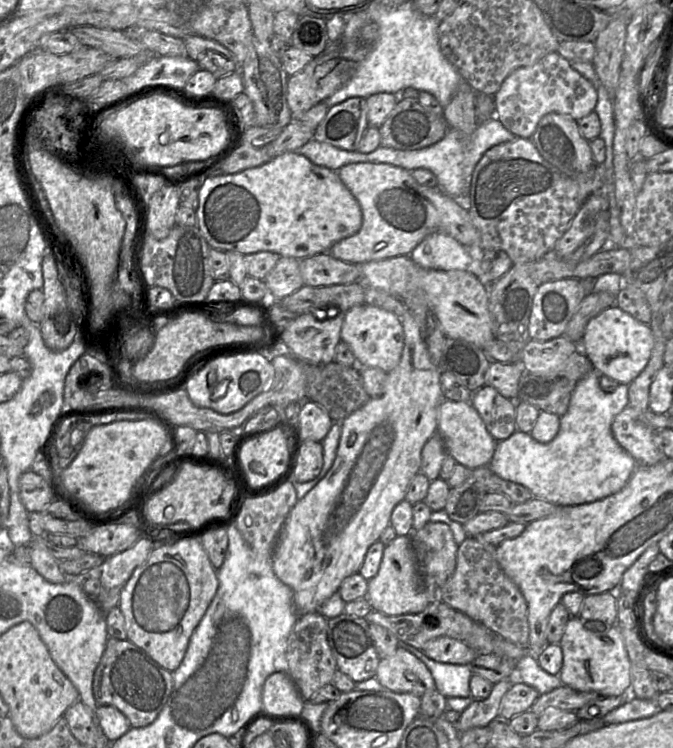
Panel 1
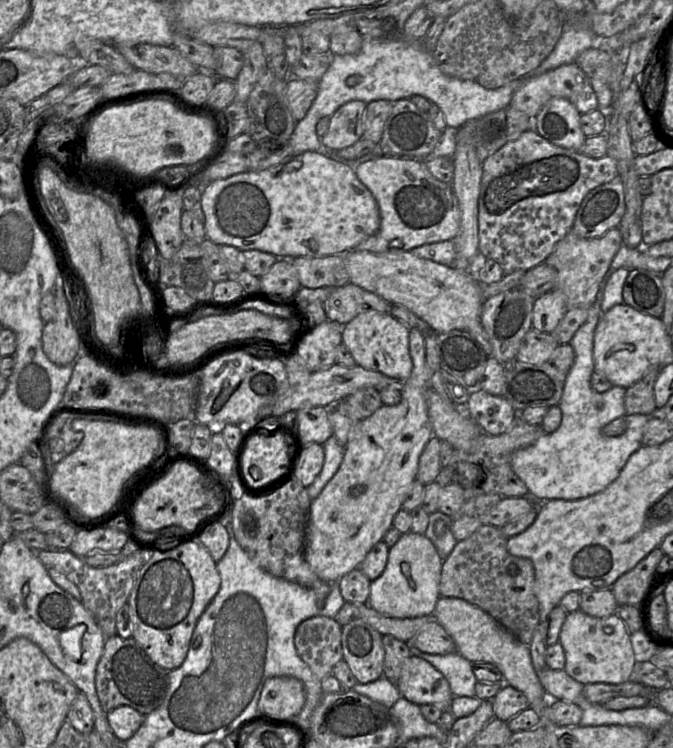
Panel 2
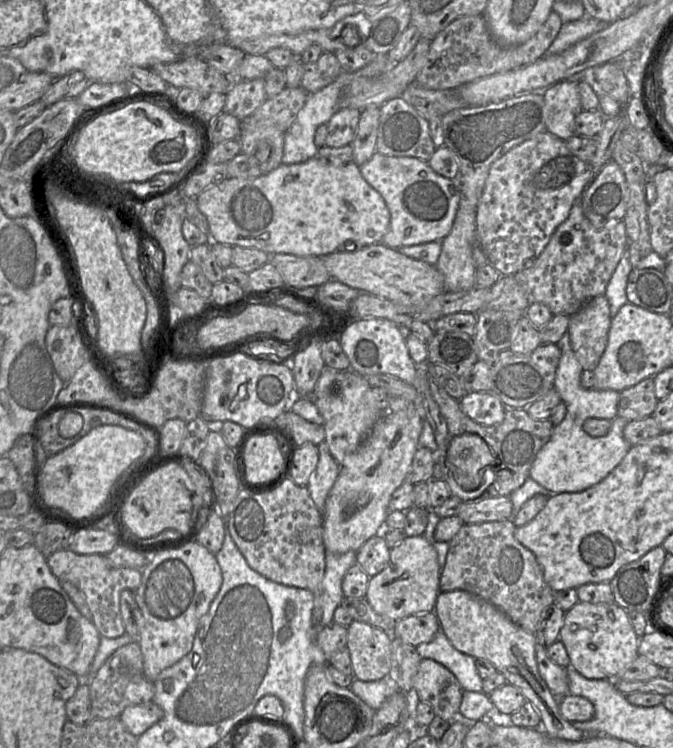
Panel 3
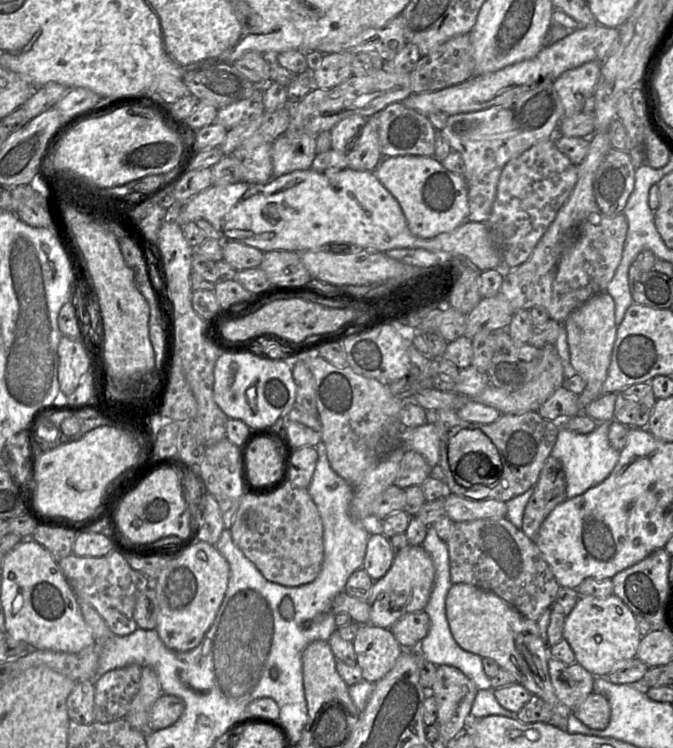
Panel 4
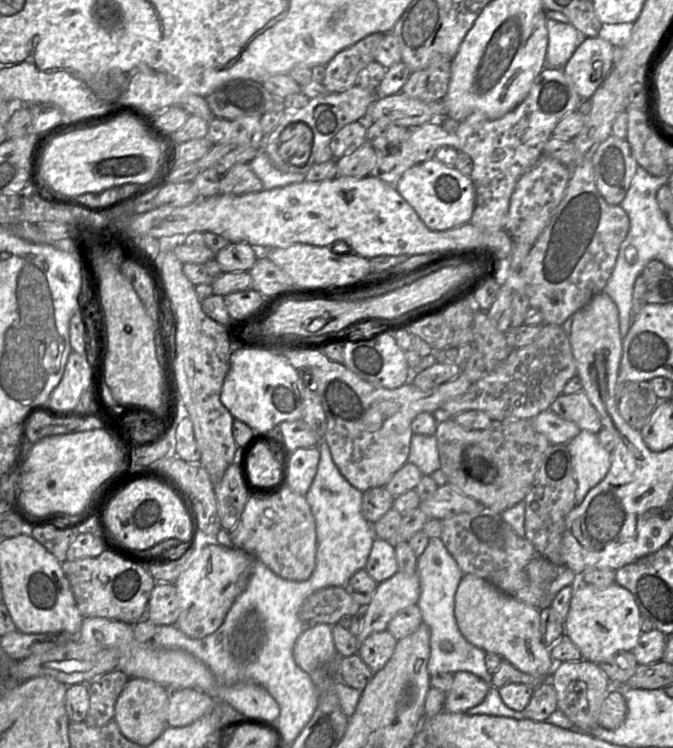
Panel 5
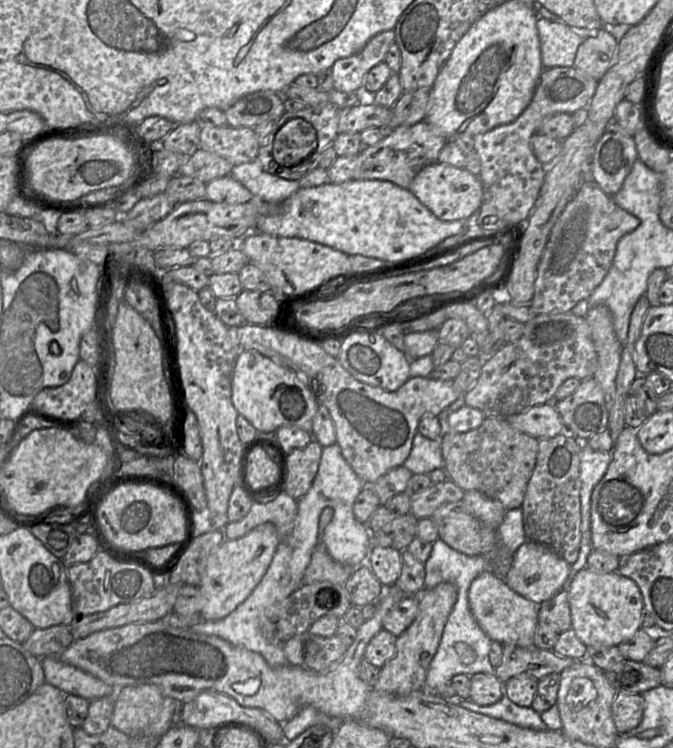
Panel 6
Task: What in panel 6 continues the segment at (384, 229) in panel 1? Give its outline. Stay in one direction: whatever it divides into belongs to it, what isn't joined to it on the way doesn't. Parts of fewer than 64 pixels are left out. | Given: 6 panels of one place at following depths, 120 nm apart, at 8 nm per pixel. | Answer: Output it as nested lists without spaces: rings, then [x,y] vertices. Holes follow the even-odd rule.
[[[435,162],[423,167],[411,181],[408,190],[443,221],[466,220],[479,209],[483,198],[480,178],[465,168]]]

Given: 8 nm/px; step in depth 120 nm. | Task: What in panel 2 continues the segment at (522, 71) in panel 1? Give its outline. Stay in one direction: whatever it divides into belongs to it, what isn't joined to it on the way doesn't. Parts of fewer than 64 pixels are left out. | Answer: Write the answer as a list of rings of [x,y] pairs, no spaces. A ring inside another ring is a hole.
[[[564,64],[545,73],[526,78],[515,90],[509,106],[535,119],[540,109],[554,97],[568,99],[581,114],[589,113],[599,107],[590,78],[576,64]]]

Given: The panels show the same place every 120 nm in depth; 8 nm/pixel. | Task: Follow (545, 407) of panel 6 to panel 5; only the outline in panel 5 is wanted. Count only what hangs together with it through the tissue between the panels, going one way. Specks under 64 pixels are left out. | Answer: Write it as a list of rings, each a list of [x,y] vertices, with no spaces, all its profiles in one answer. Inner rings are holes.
[[[550,409],[537,414],[531,422],[534,428],[546,436],[551,444],[566,444],[581,431],[574,422],[561,418]]]

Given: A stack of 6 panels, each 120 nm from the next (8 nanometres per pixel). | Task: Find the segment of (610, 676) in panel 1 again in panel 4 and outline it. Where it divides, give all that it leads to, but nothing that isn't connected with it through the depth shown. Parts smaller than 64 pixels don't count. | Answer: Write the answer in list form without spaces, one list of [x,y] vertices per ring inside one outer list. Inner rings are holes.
[[[612,594],[606,598],[580,596],[566,616],[563,638],[571,646],[576,663],[594,677],[605,677],[617,663],[636,657],[642,636],[638,631],[634,613],[619,597]]]

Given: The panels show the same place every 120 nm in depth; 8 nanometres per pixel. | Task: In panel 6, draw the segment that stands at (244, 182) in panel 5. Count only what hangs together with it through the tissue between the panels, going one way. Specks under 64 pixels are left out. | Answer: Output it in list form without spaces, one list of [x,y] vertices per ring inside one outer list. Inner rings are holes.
[[[226,175],[206,184],[205,198],[216,203],[237,205],[249,202],[254,196],[231,175]]]

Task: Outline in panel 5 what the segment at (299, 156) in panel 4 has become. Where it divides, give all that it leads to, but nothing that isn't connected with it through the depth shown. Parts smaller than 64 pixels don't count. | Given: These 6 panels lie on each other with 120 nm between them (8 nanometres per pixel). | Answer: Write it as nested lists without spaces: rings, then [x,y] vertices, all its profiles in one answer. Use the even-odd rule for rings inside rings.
[[[263,149],[250,161],[250,167],[263,184],[263,190],[282,188],[303,182],[305,174],[282,172],[275,168]]]

